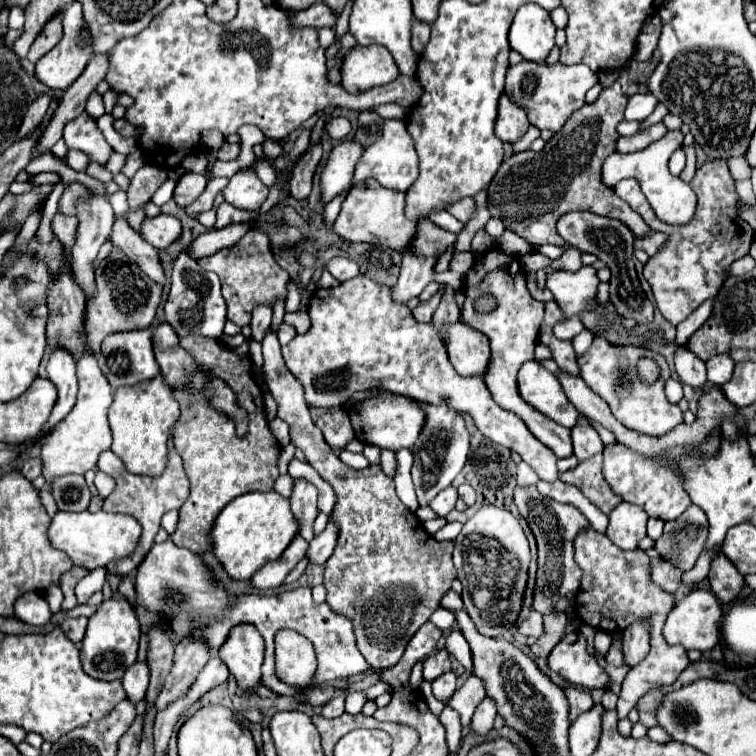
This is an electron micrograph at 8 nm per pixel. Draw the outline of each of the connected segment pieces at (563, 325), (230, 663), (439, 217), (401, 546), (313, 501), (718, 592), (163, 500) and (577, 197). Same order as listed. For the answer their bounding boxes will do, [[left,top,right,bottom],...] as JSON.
[[553,316,584,340],[219,624,277,698],[429,212,463,234],[261,330,457,670],[291,478,317,542],[707,552,743,604],[97,438,189,578],[487,54,657,246]]

